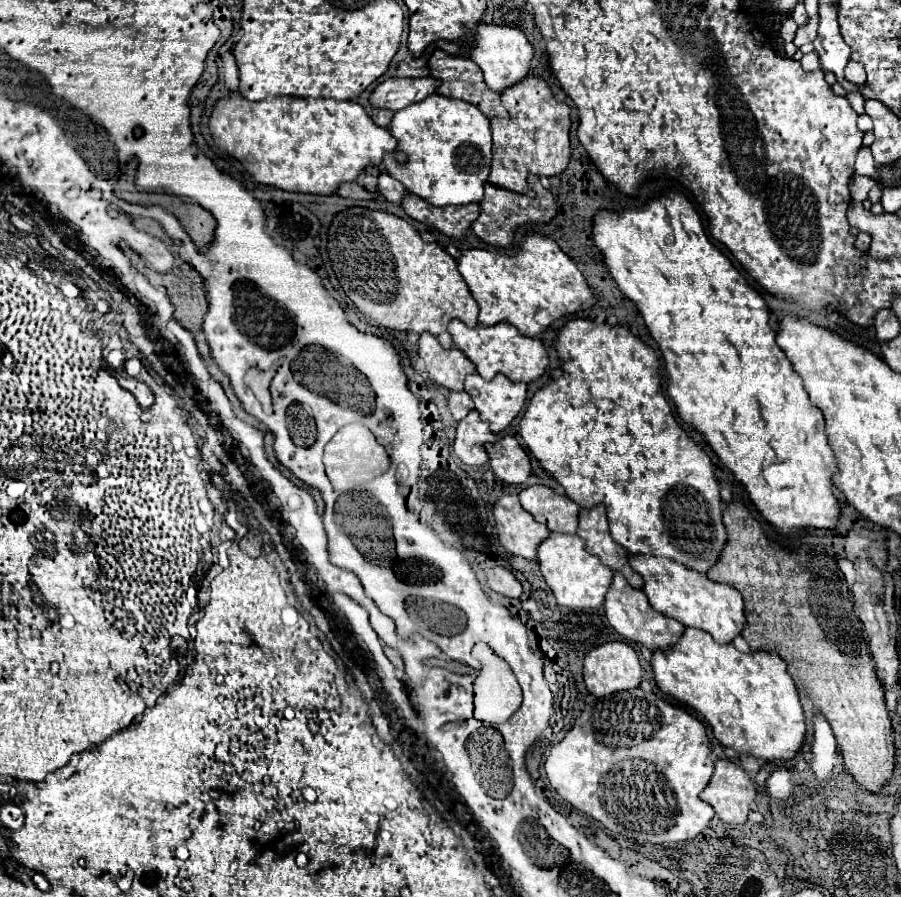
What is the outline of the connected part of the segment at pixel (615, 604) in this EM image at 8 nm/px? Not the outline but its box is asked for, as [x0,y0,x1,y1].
[605,572,683,650]

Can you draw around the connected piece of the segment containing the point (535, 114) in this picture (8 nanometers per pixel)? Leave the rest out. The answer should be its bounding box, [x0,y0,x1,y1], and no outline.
[489,76,569,194]

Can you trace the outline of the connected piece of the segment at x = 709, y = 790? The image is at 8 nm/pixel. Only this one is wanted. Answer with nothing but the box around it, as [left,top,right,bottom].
[701,758,757,824]

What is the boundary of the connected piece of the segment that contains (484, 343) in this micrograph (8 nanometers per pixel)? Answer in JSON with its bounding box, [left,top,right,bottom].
[447,320,549,382]

